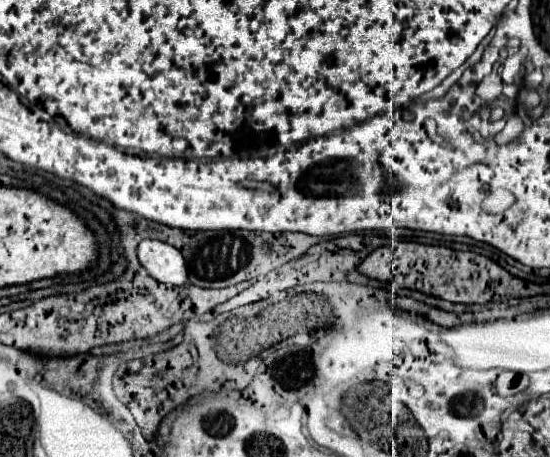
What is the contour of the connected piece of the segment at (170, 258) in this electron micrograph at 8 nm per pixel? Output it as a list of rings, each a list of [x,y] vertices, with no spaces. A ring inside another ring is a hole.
[[[151,239],[141,241],[137,247],[137,257],[139,263],[145,267],[145,271],[161,283],[183,285],[187,281],[185,259],[181,251],[169,243]]]

